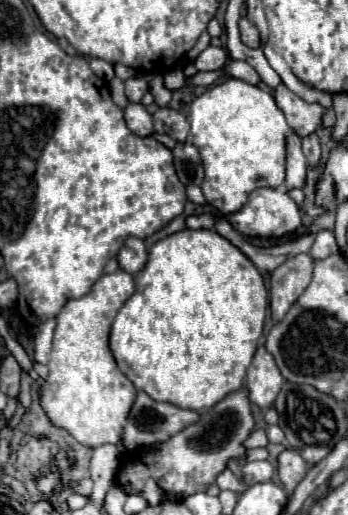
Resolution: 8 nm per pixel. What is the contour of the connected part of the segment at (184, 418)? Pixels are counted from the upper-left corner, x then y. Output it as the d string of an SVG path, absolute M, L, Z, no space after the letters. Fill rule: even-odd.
M140 390L138 396L136 396L134 406L130 410L128 422L126 422L124 430L122 430L120 444L122 444L124 450L136 450L136 448L144 448L144 446L158 444L158 442L166 442L176 432L182 432L186 426L192 426L194 422L198 422L198 418L200 418L200 412L196 412L196 410L184 410L184 408L174 406L174 404L156 402L146 392Z

